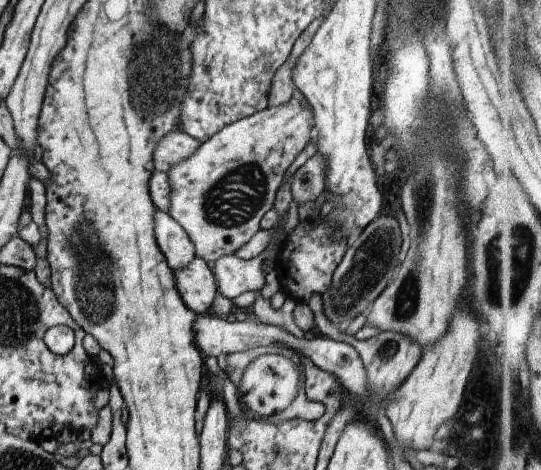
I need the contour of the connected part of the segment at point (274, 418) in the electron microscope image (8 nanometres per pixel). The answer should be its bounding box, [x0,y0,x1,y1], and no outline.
[261,357,326,422]

